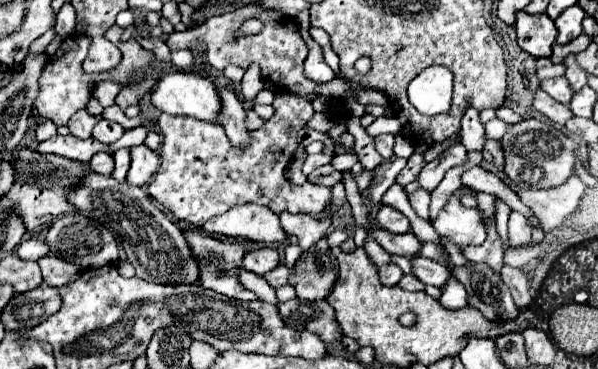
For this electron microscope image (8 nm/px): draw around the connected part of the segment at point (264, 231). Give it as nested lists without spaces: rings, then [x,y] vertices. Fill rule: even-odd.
[[[237,205],[227,213],[213,217],[203,225],[207,233],[221,233],[229,237],[241,237],[259,243],[285,243],[287,245],[287,262],[285,266],[293,269],[293,265],[301,257],[301,249],[297,245],[287,243],[287,233],[283,231],[279,217],[271,213],[267,207],[259,205]]]

